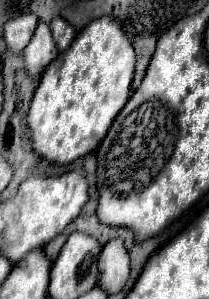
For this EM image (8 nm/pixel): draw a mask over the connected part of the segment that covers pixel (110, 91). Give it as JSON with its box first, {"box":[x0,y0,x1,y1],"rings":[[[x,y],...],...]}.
{"box":[28,16,136,164],"rings":[[[112,16],[92,20],[40,78],[28,110],[32,148],[56,164],[70,164],[94,152],[130,98],[134,68],[136,54],[120,24]]]}

